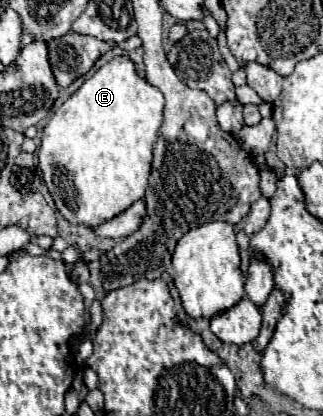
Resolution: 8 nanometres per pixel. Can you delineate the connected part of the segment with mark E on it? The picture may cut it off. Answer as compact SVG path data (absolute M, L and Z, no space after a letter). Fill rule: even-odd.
M119 56L99 68L93 78L85 80L85 84L53 114L43 128L39 168L57 210L67 222L95 228L119 216L133 202L143 198L147 190L147 178L151 174L153 144L157 142L159 128L163 124L163 104L163 94L137 74L135 64L129 58Z

